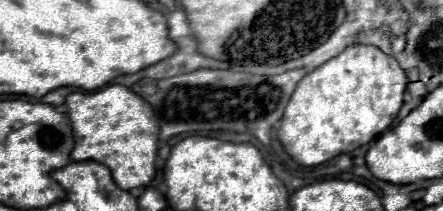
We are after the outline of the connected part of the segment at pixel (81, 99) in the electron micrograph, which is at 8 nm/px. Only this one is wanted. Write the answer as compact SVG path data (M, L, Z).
M110 84L96 92L72 92L66 98L66 106L76 140L72 160L96 160L106 164L122 190L150 184L156 174L160 124L142 96L122 84Z

